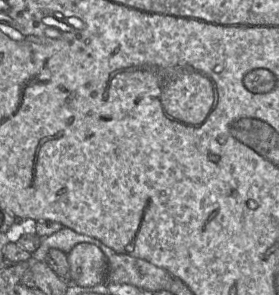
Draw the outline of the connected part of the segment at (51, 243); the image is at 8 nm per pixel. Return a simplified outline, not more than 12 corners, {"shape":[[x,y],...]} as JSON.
{"shape":[[69,227],[42,238],[32,262],[46,261],[51,248],[67,254],[83,242],[95,244],[107,258],[118,254],[92,236]]}

